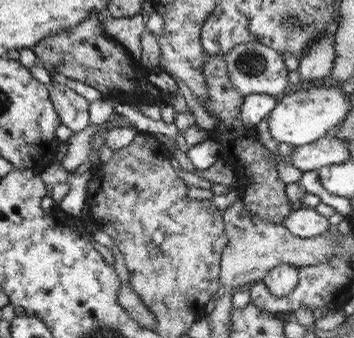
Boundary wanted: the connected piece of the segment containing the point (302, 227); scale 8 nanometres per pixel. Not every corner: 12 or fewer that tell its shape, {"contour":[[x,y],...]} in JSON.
{"contour":[[296,206],[282,220],[293,236],[325,236],[332,227],[313,208]]}

